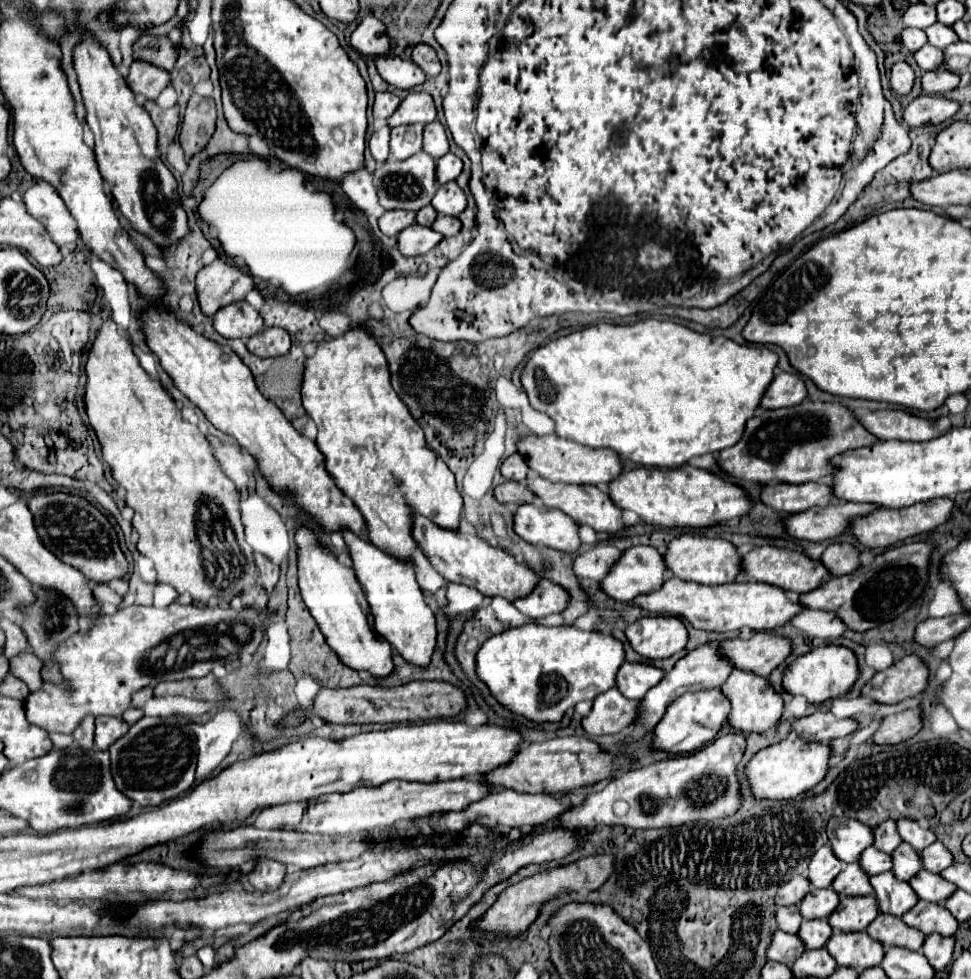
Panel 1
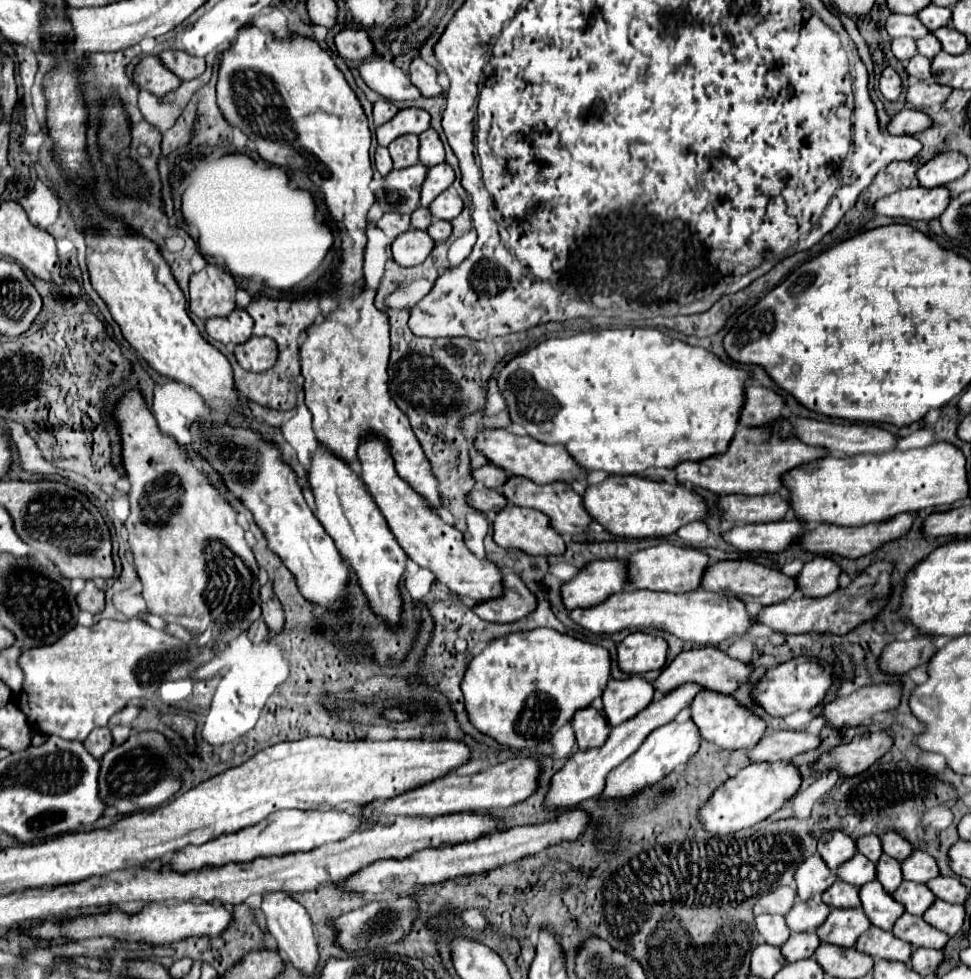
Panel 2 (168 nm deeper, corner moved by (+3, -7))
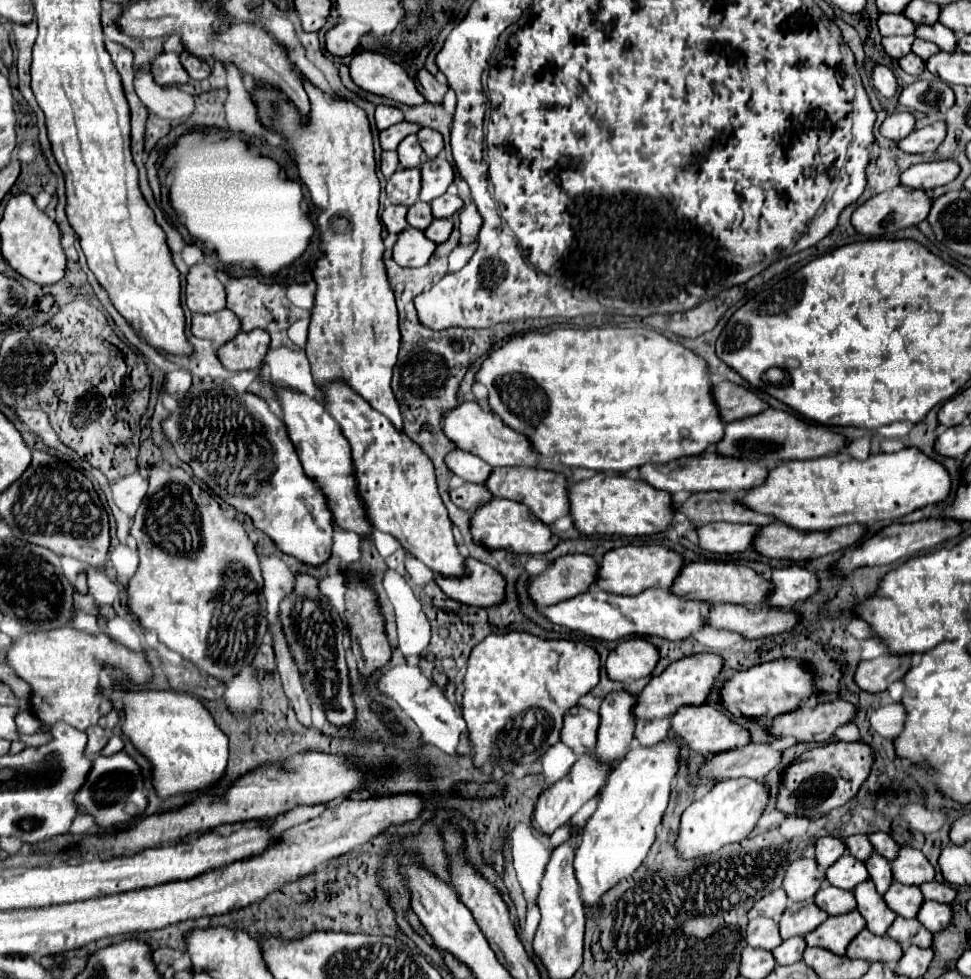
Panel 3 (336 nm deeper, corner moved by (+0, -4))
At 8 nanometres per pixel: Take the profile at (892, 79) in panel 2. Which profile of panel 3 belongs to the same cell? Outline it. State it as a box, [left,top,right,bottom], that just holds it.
[872,64,896,98]

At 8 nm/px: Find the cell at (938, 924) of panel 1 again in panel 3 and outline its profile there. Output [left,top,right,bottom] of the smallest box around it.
[888,918,932,948]

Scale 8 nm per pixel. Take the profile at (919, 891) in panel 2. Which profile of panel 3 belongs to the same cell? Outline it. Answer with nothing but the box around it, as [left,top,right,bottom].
[884,882,924,918]

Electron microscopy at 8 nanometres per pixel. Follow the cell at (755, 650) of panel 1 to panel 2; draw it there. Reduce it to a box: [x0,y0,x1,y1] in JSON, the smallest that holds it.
[653,647,751,693]

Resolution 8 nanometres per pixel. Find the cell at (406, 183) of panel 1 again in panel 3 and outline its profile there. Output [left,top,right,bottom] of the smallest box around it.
[386,168,420,206]

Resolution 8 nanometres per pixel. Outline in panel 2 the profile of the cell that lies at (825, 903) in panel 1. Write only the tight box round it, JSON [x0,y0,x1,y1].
[787,899,831,933]

